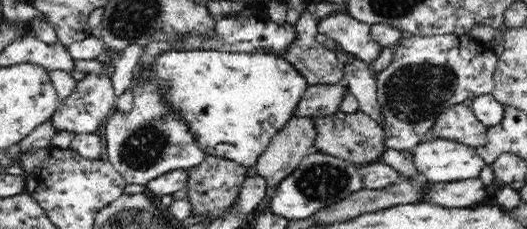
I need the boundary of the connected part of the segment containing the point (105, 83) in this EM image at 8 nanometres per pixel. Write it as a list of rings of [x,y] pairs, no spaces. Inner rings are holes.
[[[86,73],[83,79],[77,80],[73,93],[61,103],[50,117],[55,132],[69,132],[75,136],[96,133],[103,121],[116,111],[116,96],[112,85],[112,77],[104,73]]]

